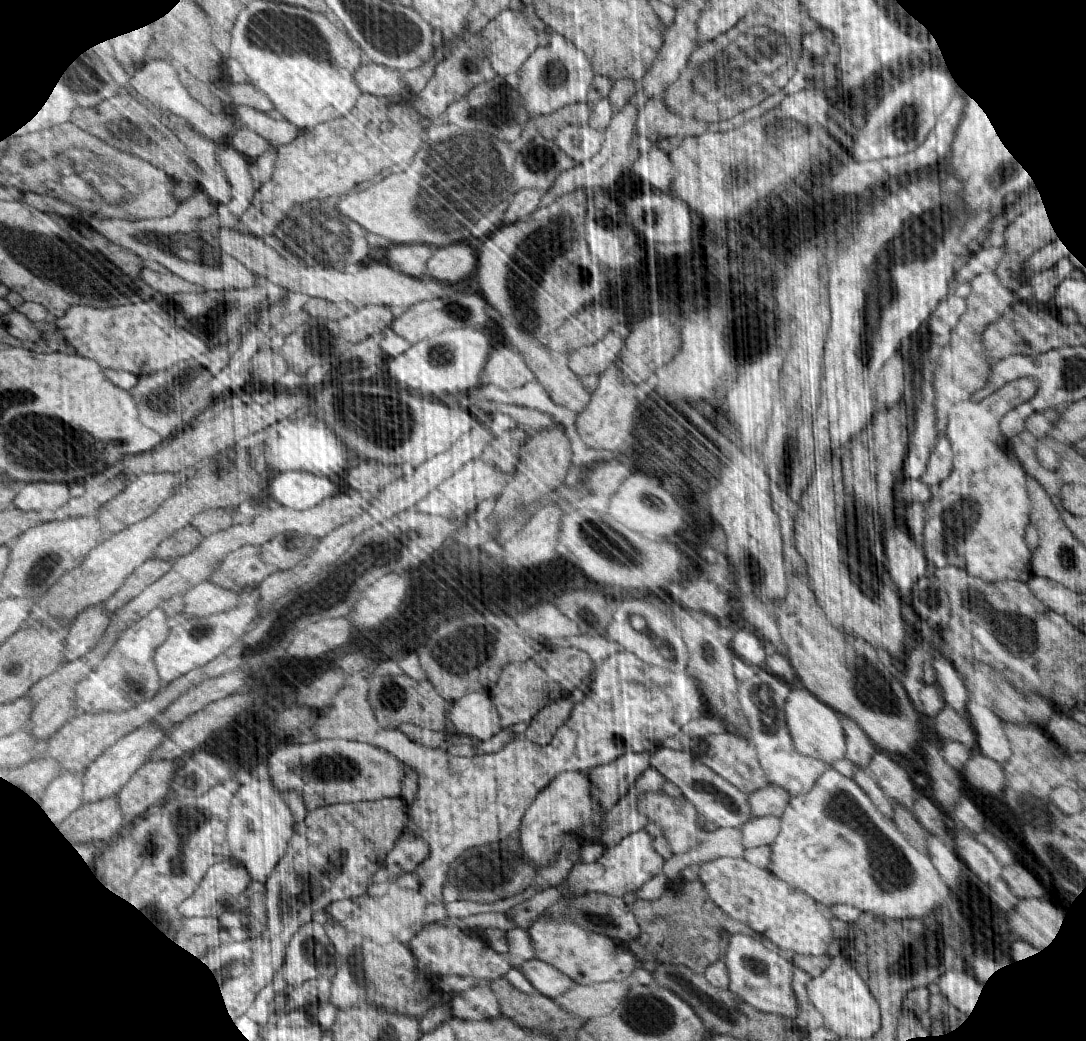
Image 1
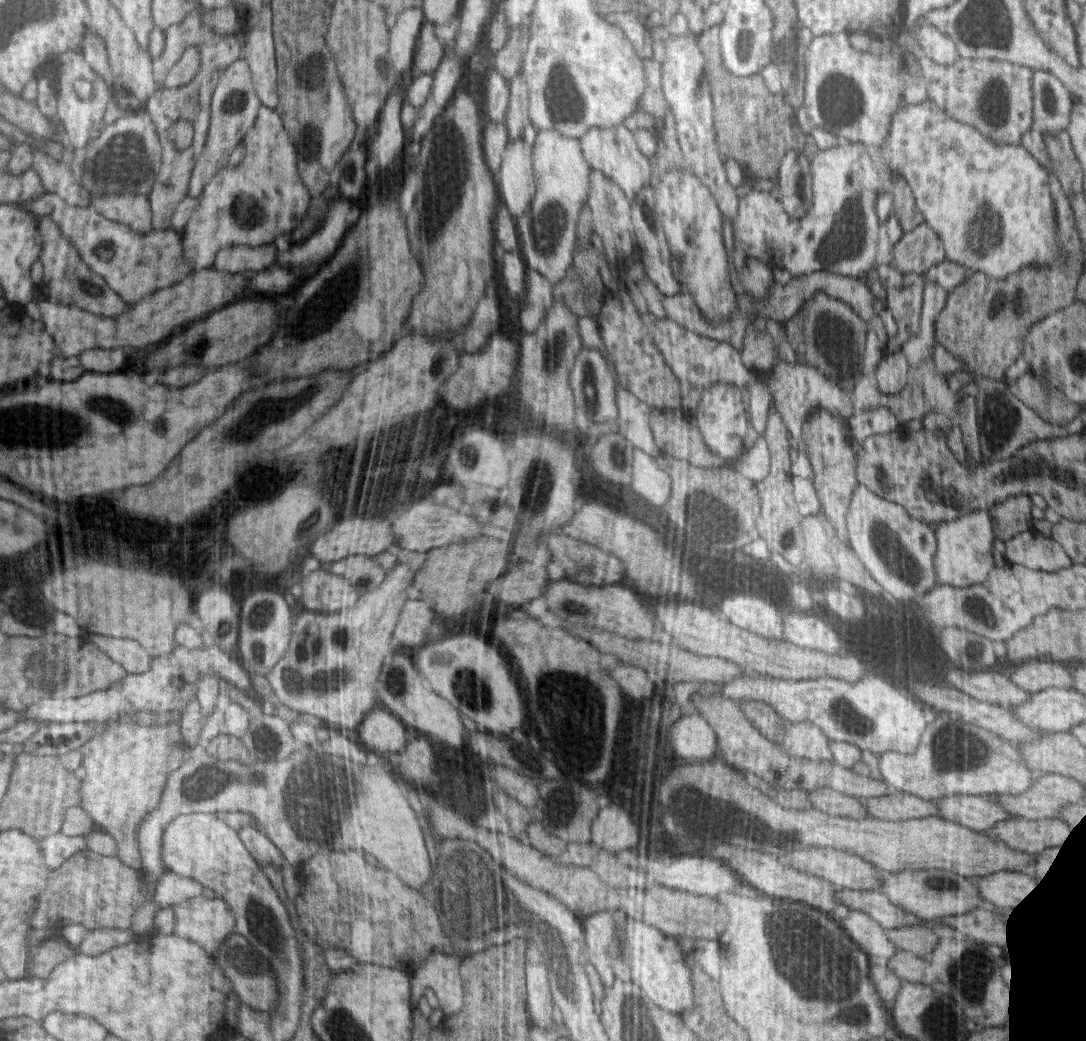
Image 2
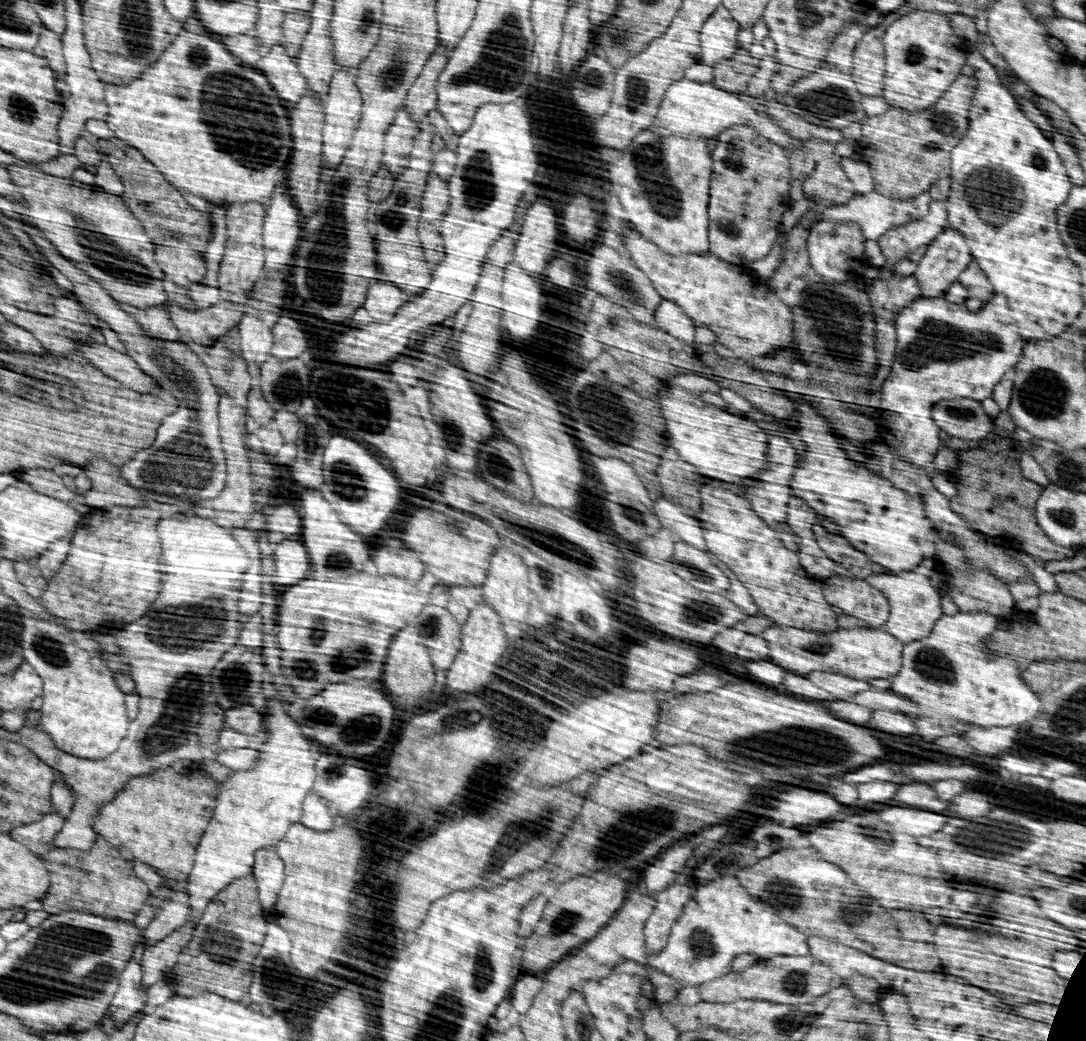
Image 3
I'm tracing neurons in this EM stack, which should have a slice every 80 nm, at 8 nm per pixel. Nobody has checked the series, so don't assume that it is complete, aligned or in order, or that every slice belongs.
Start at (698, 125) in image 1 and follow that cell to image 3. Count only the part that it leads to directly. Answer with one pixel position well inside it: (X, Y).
(268, 870)

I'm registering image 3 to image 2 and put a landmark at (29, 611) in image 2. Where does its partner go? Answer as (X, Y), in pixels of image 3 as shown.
(276, 977)

